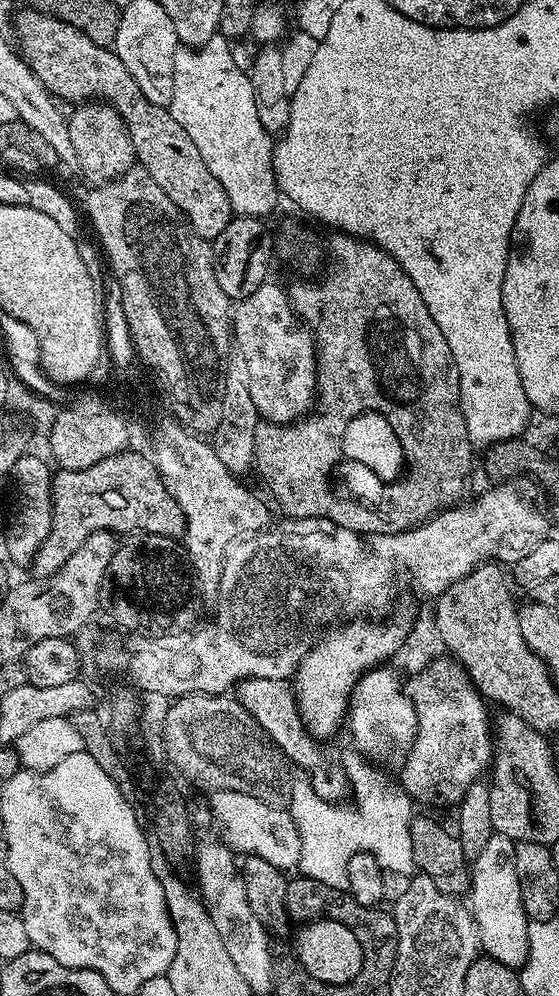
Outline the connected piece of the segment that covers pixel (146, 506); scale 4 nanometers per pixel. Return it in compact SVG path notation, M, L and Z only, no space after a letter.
M125 450L110 458L104 458L102 462L98 462L98 466L90 466L86 470L60 470L53 475L52 478L52 521L50 522L50 534L46 534L46 542L42 542L42 546L36 551L36 556L33 558L30 568L36 572L35 575L40 578L45 578L54 575L58 570L62 570L66 566L66 562L70 559L70 554L74 554L82 546L82 542L86 542L86 538L90 538L92 532L113 532L116 528L146 528L152 529L153 534L164 536L164 530L170 530L170 537L180 538L185 534L185 516L182 512L182 507L178 506L178 502L171 497L169 490L163 484L159 470L156 468L155 462L151 455L140 452L132 452L133 450Z

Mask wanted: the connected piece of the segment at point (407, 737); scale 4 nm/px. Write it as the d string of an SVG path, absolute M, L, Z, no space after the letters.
M377 666L363 674L349 701L348 727L350 726L352 740L357 747L355 749L368 758L382 756L398 746L404 748L411 745L417 732L417 712L408 698L403 679L400 680L399 676L388 667L390 666Z

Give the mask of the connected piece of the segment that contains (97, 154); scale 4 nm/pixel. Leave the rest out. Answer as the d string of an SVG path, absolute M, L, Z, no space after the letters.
M85 102L71 109L67 117L70 130L70 143L76 155L75 167L80 167L88 186L99 186L114 182L124 176L137 163L136 151L132 145L130 134L111 104L107 102Z

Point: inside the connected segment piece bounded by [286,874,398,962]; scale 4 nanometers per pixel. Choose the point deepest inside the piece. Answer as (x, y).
(307, 899)

